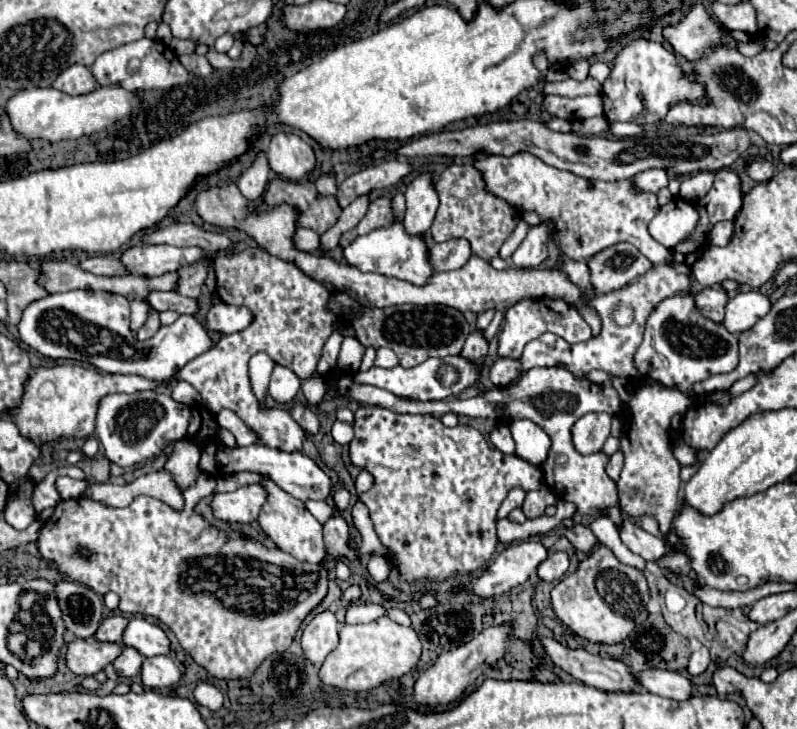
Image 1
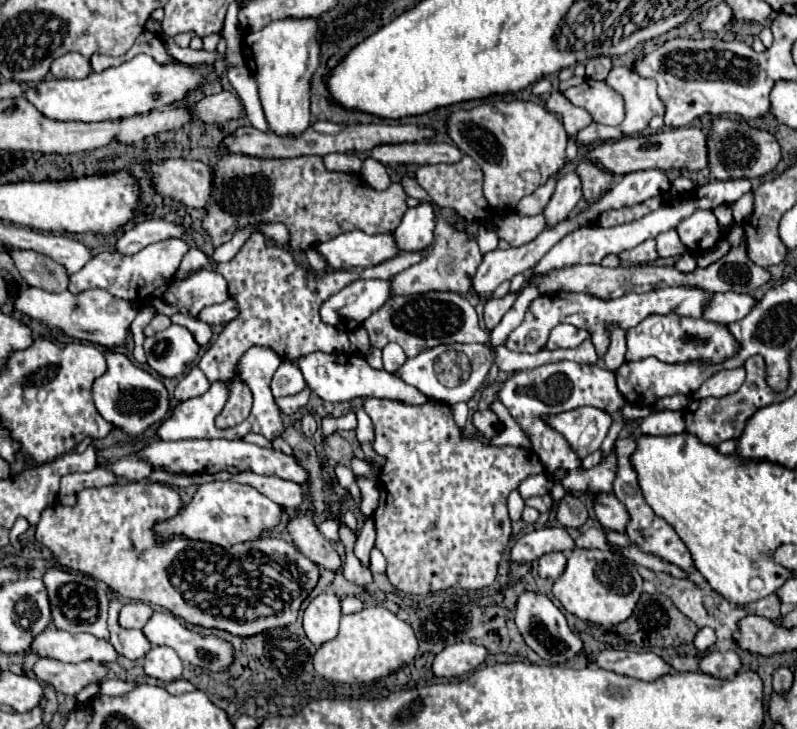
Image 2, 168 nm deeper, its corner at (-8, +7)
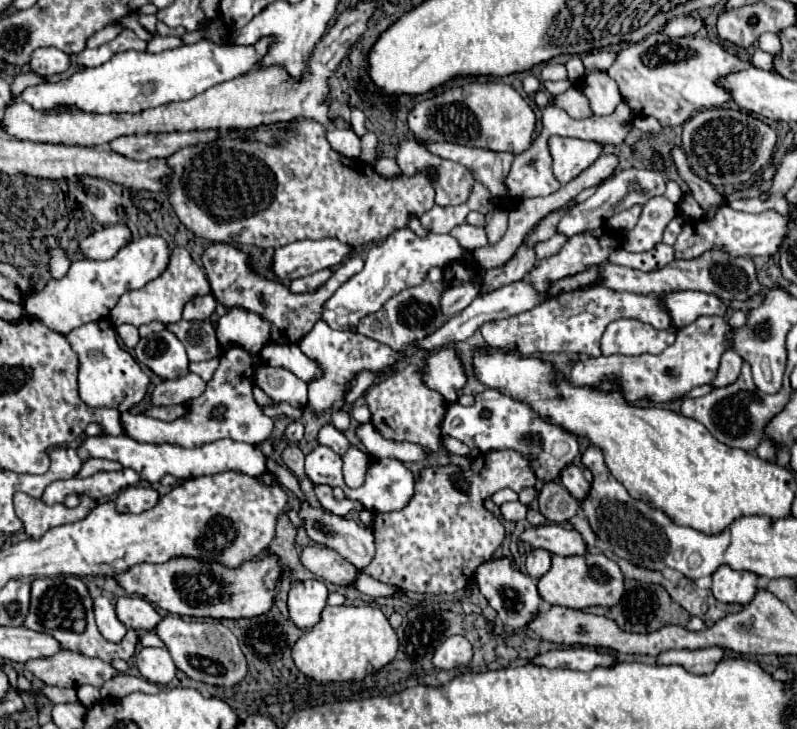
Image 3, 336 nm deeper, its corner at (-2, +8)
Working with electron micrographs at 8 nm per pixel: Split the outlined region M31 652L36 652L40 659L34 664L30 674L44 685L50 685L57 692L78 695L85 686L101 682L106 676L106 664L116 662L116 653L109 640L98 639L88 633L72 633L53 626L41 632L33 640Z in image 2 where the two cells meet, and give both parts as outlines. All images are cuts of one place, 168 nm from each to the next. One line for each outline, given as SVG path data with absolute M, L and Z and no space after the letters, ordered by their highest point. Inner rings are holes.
M53 626L33 640L31 652L60 662L78 663L87 660L106 665L116 662L116 653L109 640L88 633L72 633Z
M40 657L30 672L44 685L49 684L66 695L78 695L85 686L100 683L106 673L107 667L99 662L67 663L48 657Z

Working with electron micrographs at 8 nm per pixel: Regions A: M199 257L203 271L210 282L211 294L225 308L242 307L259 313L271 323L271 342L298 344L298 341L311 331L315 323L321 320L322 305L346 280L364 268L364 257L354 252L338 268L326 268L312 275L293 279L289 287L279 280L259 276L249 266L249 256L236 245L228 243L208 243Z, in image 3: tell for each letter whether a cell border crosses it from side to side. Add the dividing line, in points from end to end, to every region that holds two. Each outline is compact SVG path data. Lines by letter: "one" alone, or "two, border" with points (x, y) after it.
A: two, border (334, 269), (329, 278), (316, 290), (296, 293), (287, 289)

